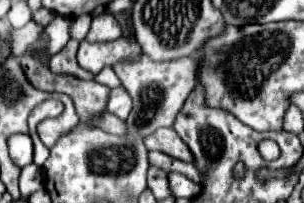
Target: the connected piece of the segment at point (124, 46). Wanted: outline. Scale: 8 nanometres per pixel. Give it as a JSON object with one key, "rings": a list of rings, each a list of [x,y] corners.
{"rings":[[[121,36],[119,40],[107,42],[107,44],[81,42],[76,59],[81,68],[97,74],[105,66],[115,66],[117,62],[133,60],[139,54],[141,54],[141,46],[137,44],[137,40],[135,38],[129,40],[127,36]]]}

